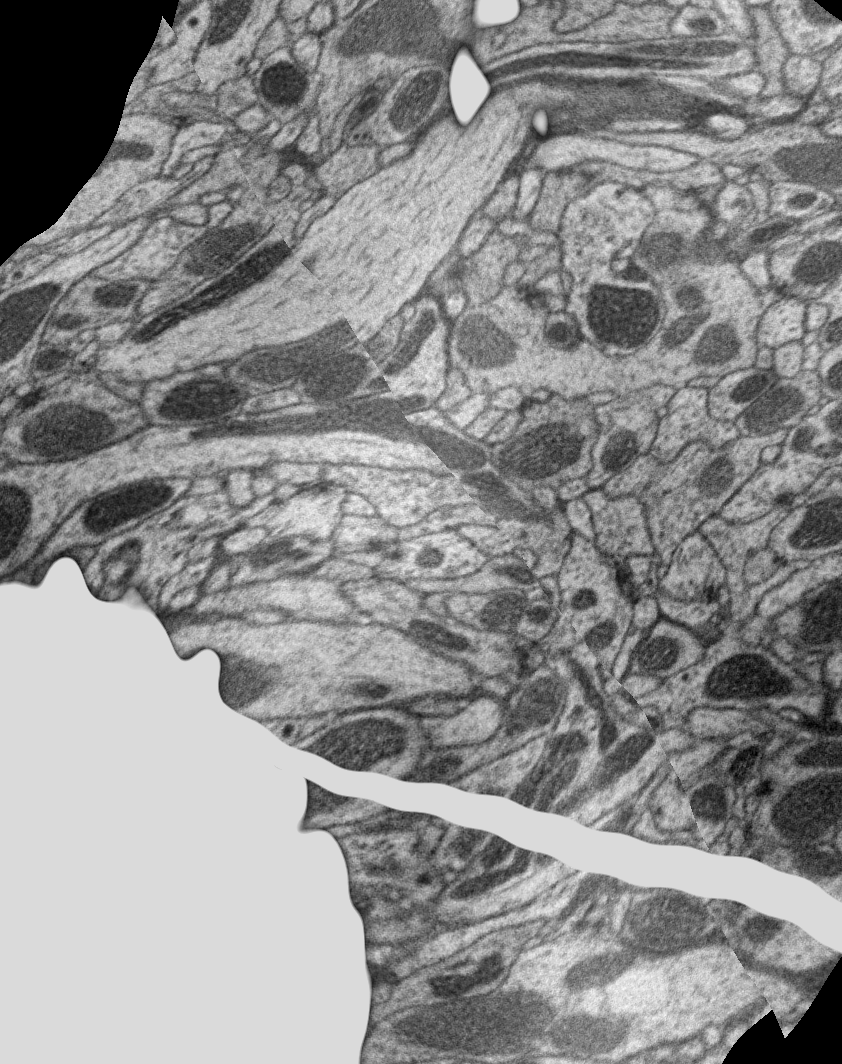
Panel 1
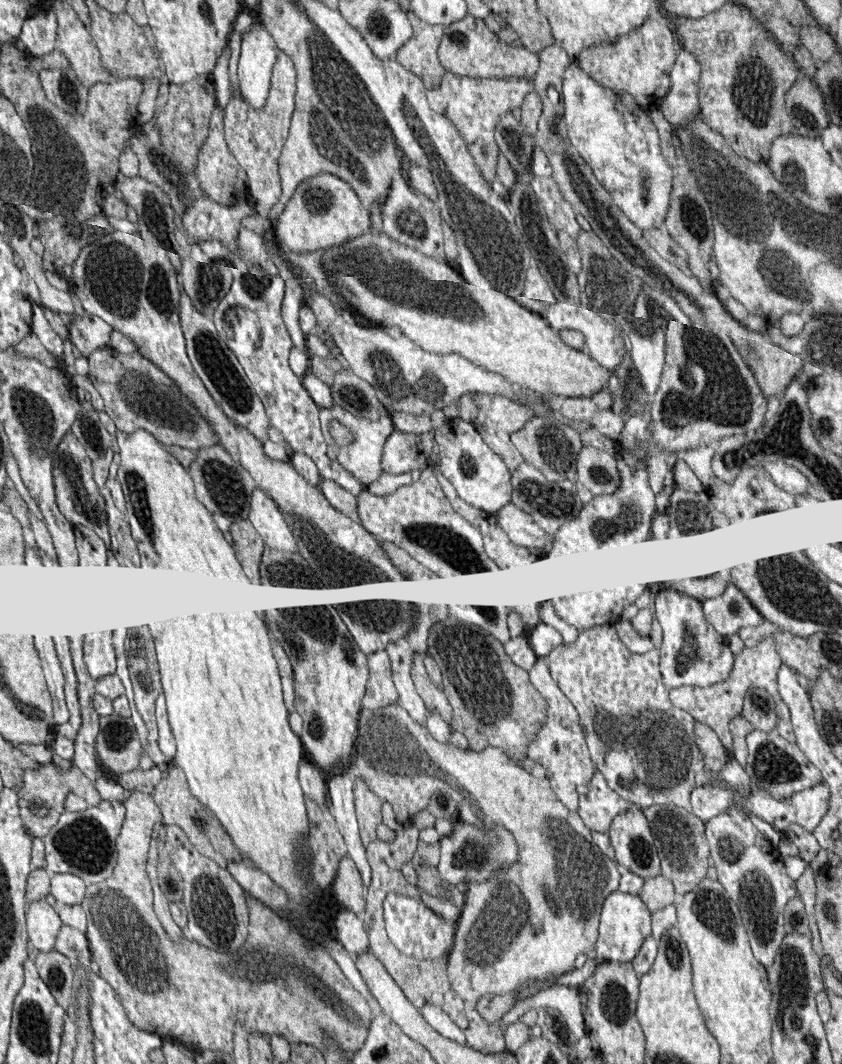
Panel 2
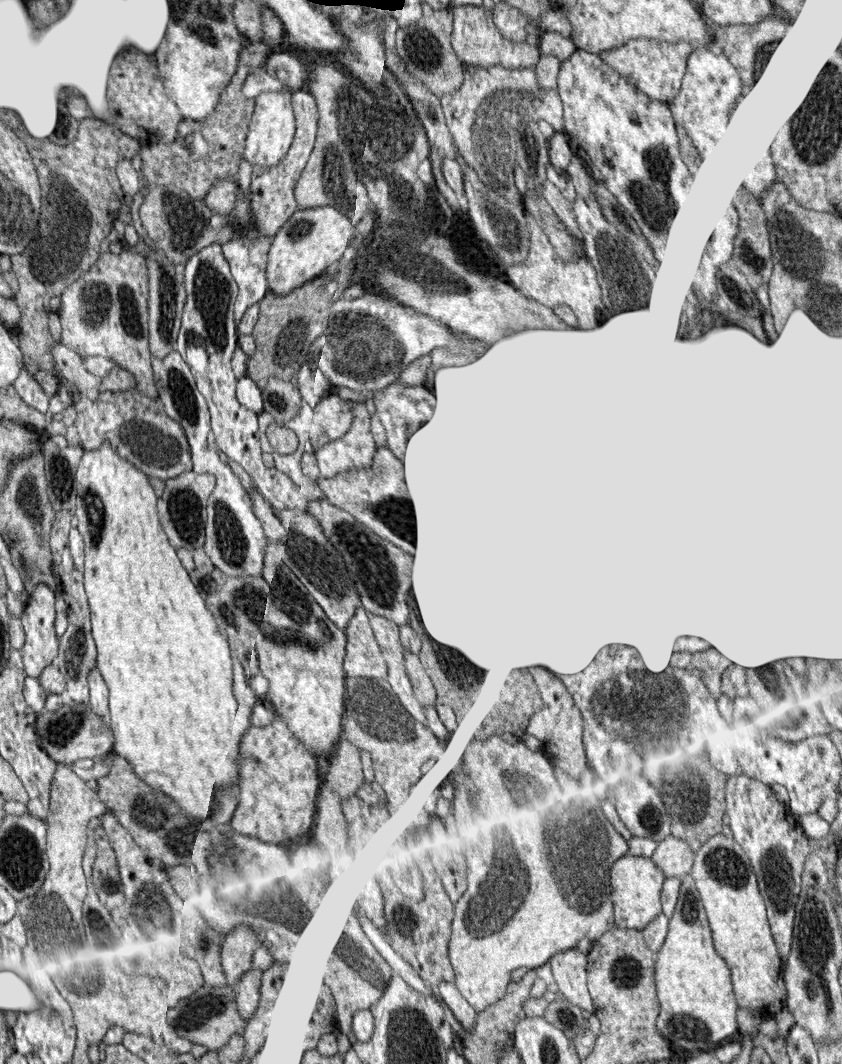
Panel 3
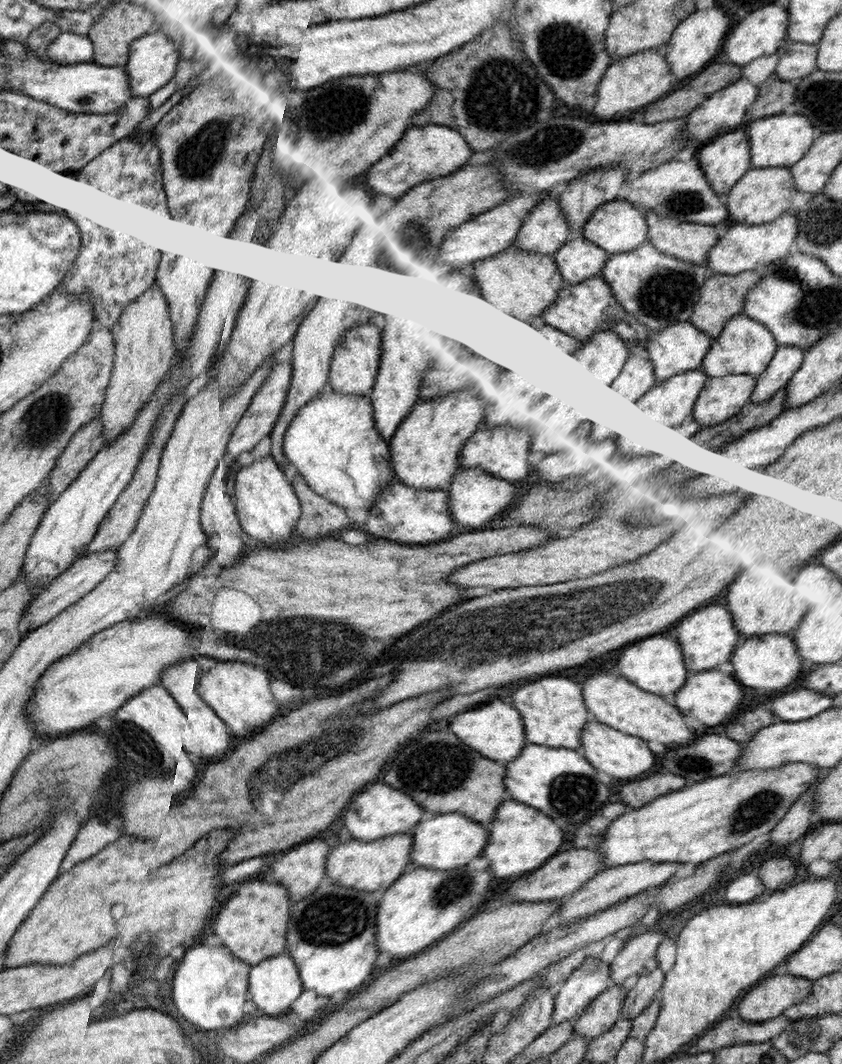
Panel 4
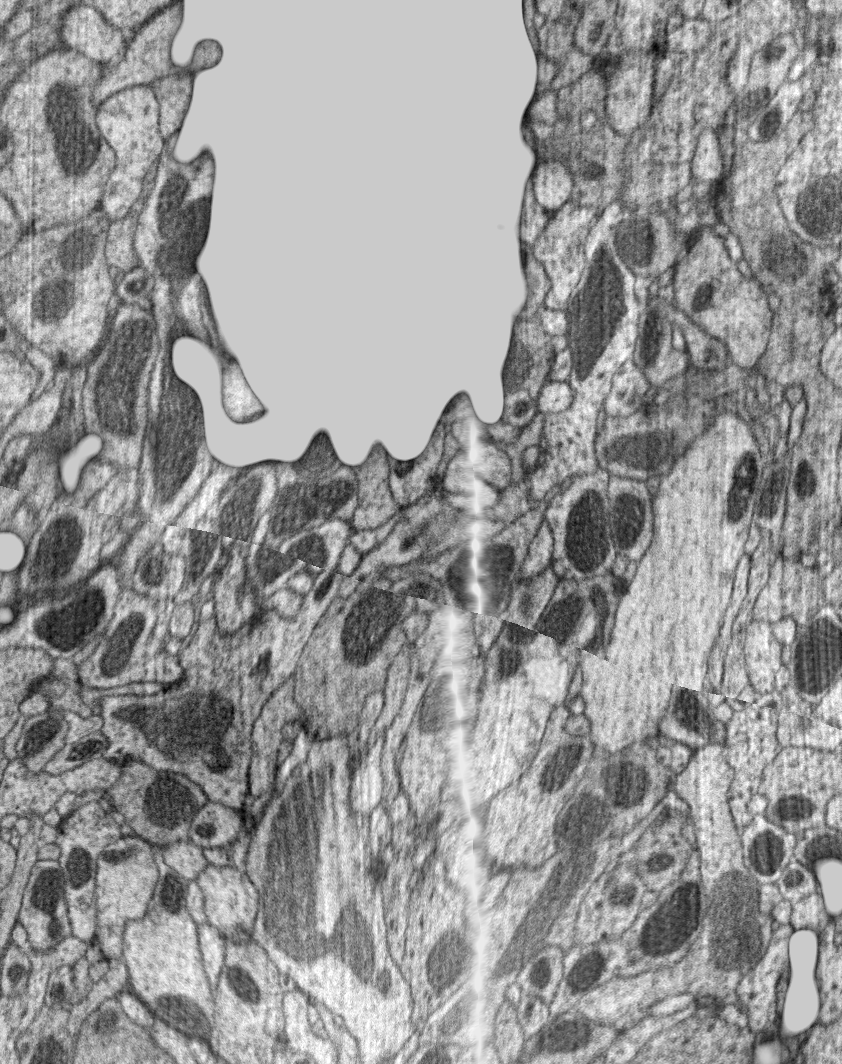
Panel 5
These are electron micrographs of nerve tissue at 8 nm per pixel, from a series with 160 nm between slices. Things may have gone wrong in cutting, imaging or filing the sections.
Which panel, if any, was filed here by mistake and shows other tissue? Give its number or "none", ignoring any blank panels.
4

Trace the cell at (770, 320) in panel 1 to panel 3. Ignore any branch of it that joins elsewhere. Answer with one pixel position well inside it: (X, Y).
(637, 882)

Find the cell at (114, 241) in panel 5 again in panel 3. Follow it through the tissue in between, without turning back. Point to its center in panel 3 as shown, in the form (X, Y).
(753, 257)

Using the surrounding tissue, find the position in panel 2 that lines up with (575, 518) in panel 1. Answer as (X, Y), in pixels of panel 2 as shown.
(542, 631)

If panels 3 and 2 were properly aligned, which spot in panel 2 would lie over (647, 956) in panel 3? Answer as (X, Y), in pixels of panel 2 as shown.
(642, 990)

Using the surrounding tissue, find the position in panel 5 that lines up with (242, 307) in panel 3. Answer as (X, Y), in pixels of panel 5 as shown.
(562, 319)

